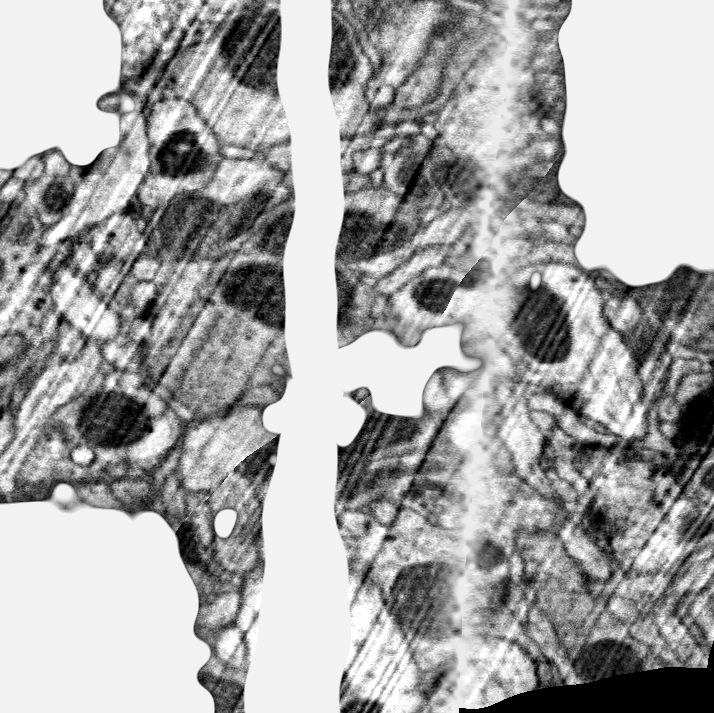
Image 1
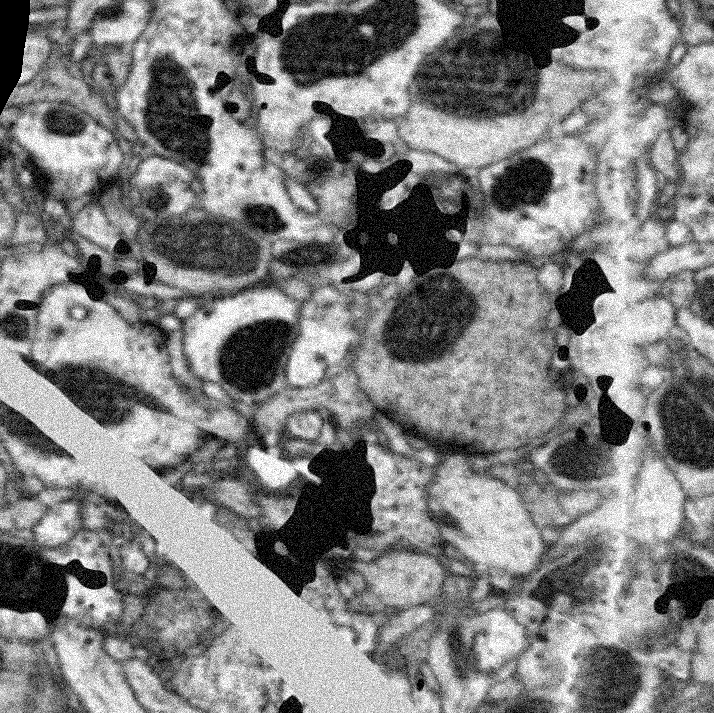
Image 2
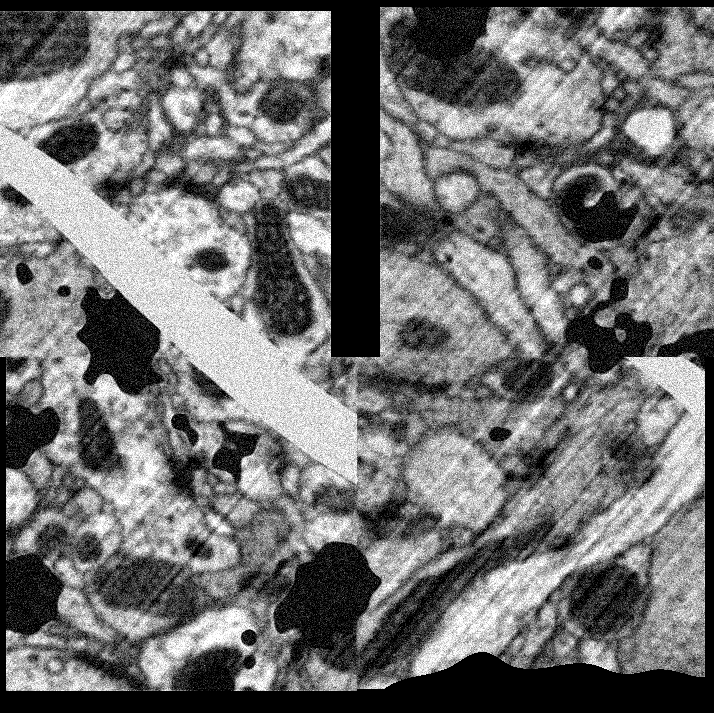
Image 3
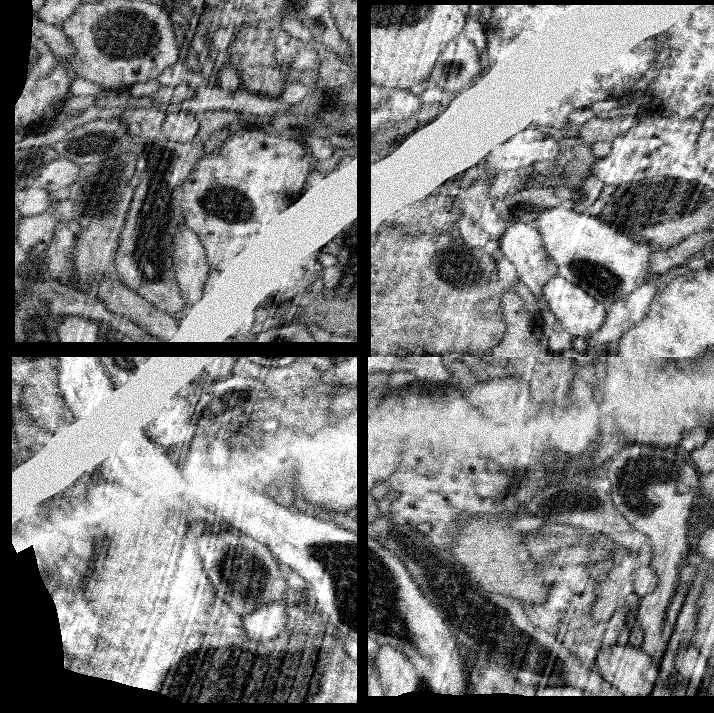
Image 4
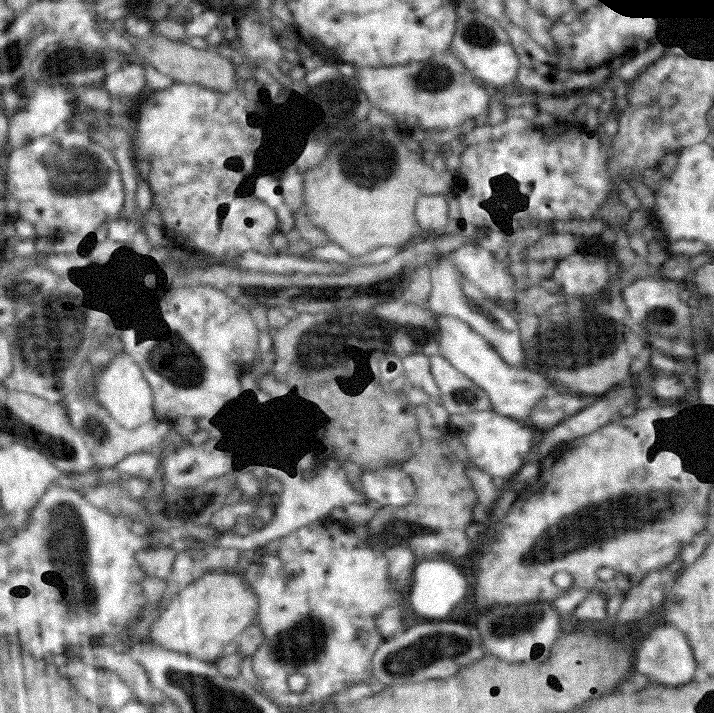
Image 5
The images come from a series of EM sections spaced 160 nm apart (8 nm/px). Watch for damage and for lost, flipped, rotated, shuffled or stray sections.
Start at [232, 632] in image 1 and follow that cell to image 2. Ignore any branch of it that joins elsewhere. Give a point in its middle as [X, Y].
[426, 705]

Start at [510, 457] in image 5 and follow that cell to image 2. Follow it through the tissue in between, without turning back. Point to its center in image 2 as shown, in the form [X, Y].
[325, 333]

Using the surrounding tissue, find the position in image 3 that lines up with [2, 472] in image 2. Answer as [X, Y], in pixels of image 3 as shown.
[402, 123]

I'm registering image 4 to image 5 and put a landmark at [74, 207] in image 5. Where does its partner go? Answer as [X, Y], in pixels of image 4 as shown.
[119, 61]

